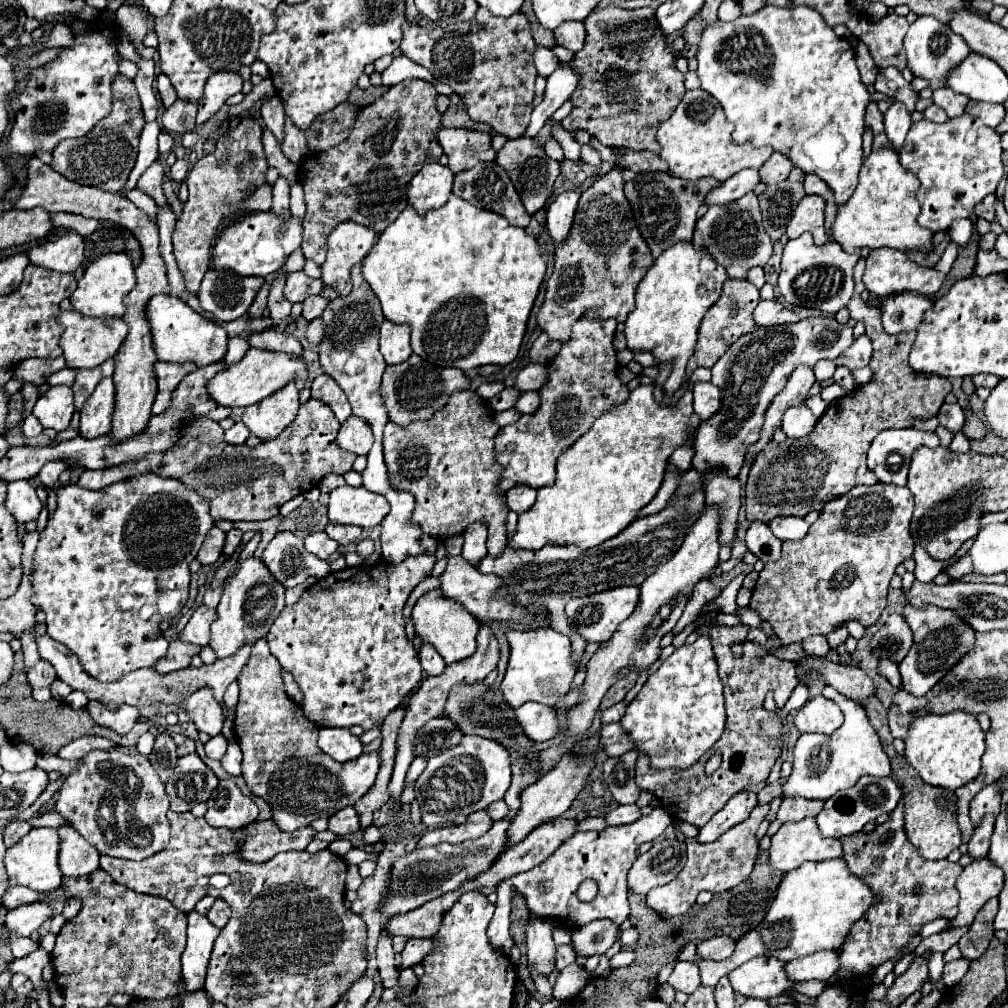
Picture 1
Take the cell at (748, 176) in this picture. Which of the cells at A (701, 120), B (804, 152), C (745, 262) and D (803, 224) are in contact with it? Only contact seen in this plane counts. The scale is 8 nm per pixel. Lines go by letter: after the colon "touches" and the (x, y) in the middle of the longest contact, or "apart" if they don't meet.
A: touches (739, 171)
B: apart
C: touches (732, 200)
D: apart

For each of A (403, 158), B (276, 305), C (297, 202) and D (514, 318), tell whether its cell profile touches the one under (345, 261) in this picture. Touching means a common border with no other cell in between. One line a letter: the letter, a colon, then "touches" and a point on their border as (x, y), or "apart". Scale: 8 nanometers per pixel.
A: touches (340, 224)
B: apart
C: apart
D: touches (368, 252)

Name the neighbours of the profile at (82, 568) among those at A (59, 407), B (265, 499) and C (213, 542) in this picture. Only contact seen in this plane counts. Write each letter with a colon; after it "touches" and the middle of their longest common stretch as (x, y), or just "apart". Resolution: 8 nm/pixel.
A: apart
B: touches (160, 475)
C: touches (203, 540)

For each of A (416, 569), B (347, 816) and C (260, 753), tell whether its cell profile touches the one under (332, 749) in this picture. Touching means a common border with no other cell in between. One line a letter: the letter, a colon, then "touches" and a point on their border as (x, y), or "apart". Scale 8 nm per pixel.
A: touches (333, 727)
B: apart
C: touches (331, 756)

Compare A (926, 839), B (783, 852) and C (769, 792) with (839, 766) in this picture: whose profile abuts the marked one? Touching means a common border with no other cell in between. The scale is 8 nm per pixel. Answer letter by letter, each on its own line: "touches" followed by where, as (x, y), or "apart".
A: touches (879, 739)
B: apart
C: touches (782, 788)

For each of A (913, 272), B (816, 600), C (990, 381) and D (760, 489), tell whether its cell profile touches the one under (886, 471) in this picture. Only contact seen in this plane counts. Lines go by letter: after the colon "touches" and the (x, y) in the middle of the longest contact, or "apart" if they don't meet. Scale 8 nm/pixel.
A: apart
B: touches (892, 484)
C: apart
D: touches (871, 443)

